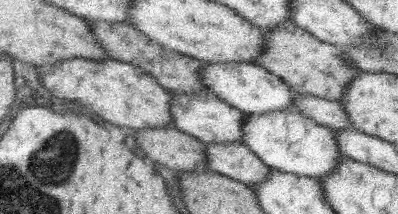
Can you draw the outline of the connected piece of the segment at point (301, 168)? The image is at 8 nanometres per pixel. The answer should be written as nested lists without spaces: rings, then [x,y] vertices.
[[[276,110],[265,114],[247,114],[244,138],[241,142],[251,147],[259,158],[272,169],[301,174],[318,179],[332,172],[342,158],[335,130],[297,110]]]

